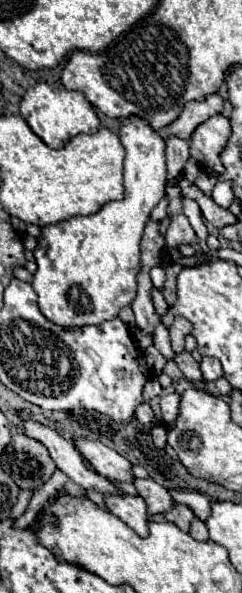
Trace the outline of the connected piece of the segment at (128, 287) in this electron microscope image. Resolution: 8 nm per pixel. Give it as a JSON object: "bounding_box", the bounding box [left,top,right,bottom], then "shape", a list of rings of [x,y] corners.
{"bounding_box":[33,118,165,328],"shape":[[[129,118],[123,122],[121,130],[119,130],[119,136],[121,136],[121,142],[127,150],[125,154],[125,198],[119,200],[119,202],[109,202],[105,204],[99,212],[95,214],[89,214],[85,218],[69,218],[69,220],[63,220],[63,222],[57,222],[57,224],[49,224],[49,226],[43,226],[41,228],[41,236],[39,236],[39,246],[35,248],[35,262],[37,262],[37,272],[35,272],[35,278],[33,278],[33,290],[37,294],[37,302],[39,302],[39,310],[41,314],[51,320],[53,324],[61,326],[61,328],[83,328],[83,326],[91,326],[91,324],[101,324],[105,320],[113,320],[117,318],[119,310],[129,306],[137,294],[137,274],[141,272],[141,256],[139,256],[139,242],[141,242],[141,236],[143,236],[143,228],[149,220],[149,212],[151,208],[165,196],[165,142],[157,136],[155,130],[151,130],[151,126],[147,126],[147,122],[143,122],[141,118]]]}

